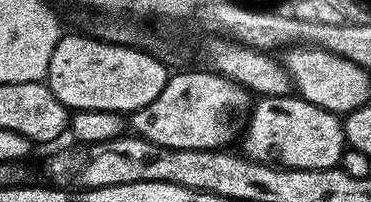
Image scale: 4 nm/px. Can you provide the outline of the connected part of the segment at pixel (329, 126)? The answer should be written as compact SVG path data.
M300 96L256 99L244 127L244 157L268 162L286 170L331 170L340 163L347 149L342 119Z

